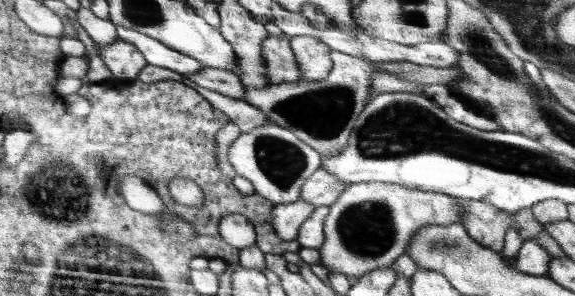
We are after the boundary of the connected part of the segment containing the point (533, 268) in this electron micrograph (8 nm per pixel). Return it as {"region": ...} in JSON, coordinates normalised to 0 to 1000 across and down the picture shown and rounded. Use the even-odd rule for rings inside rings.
{"region":[[[920,807],[913,811],[899,851],[896,885],[883,892],[883,899],[889,899],[889,909],[903,912],[903,919],[950,932],[958,878],[962,878],[958,861],[936,818]]]}

